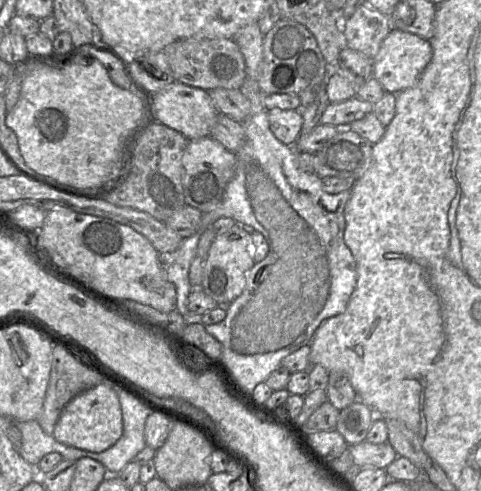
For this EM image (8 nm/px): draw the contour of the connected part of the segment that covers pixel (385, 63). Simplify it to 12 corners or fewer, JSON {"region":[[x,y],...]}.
{"region":[[392,28],[372,77],[396,95],[431,62],[429,40]]}

